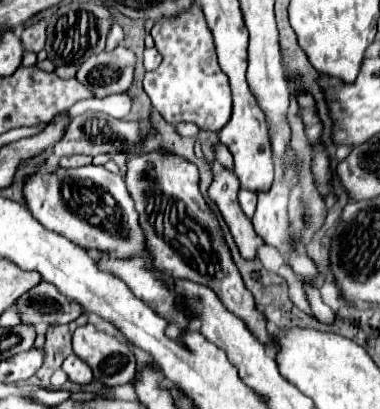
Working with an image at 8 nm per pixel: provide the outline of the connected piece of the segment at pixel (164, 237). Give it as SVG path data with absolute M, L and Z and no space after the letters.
M155 150L151 154L129 158L125 184L131 198L135 200L139 224L145 230L147 246L155 258L155 266L165 270L171 278L191 280L211 288L225 308L239 316L265 348L275 352L277 336L267 332L267 318L255 308L253 294L245 288L239 270L231 260L217 216L199 190L197 166L179 156L169 156L163 150Z

